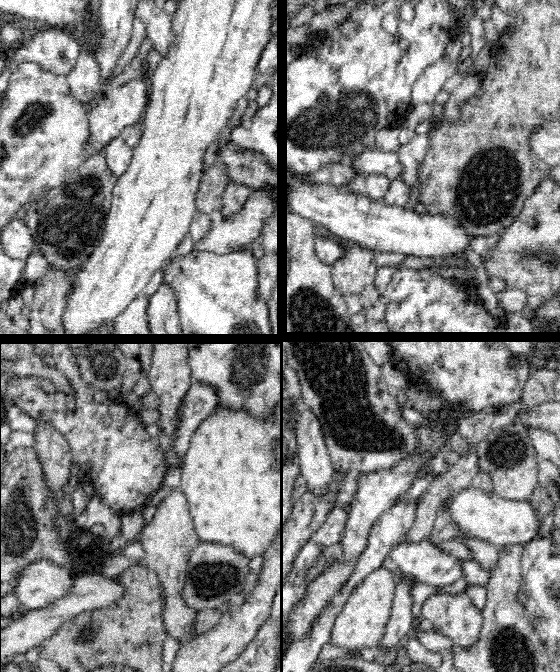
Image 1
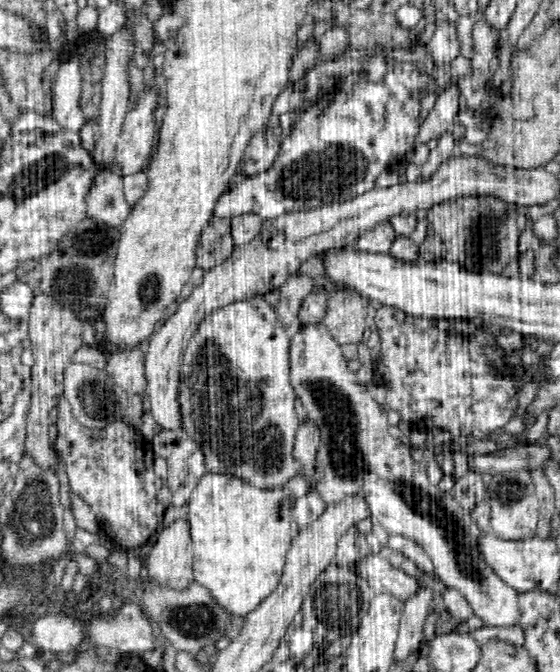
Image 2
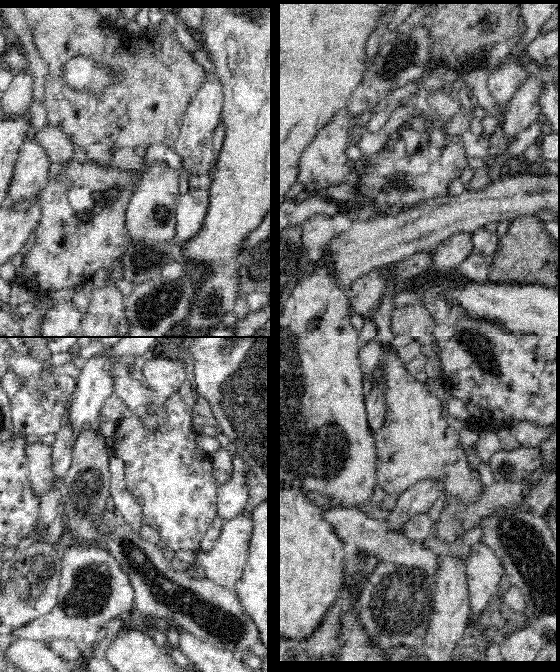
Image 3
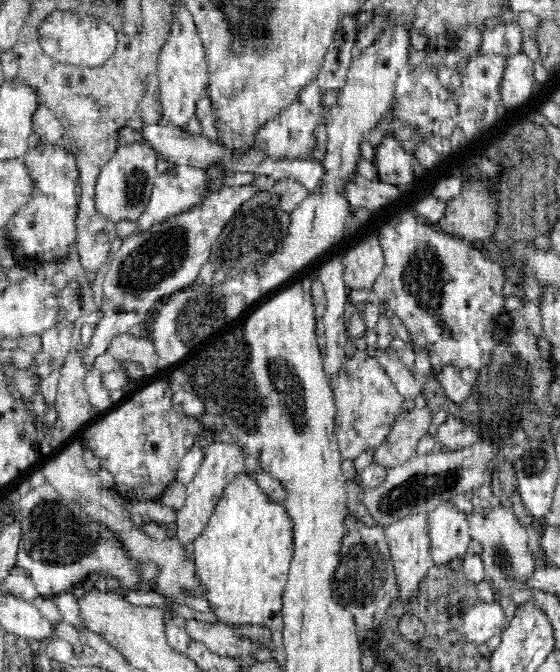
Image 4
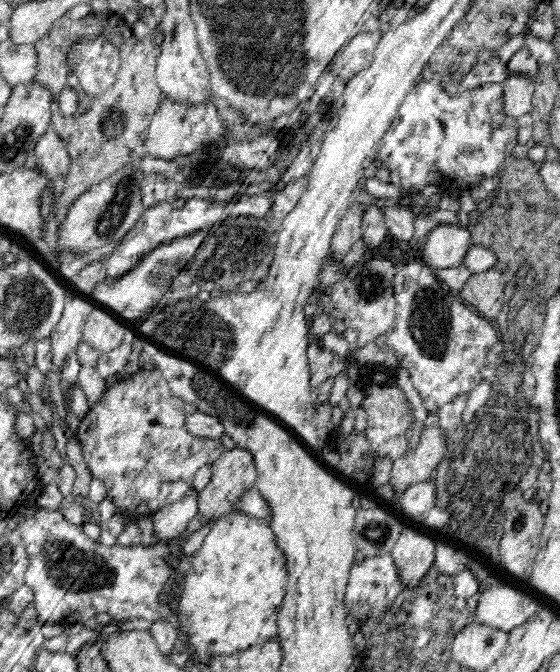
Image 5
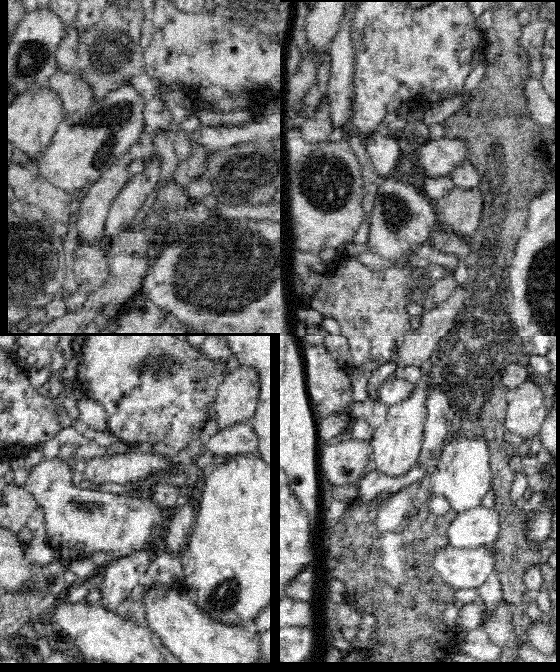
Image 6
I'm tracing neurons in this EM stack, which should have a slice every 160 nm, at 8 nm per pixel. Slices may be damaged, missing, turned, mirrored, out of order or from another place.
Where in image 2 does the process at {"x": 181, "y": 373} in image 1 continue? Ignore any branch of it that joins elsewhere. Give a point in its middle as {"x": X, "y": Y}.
{"x": 287, "y": 242}

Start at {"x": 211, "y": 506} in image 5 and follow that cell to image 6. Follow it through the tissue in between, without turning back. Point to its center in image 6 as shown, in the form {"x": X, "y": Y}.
{"x": 238, "y": 398}

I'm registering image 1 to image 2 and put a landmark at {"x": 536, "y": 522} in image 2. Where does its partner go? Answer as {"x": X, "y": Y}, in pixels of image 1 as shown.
{"x": 538, "y": 481}

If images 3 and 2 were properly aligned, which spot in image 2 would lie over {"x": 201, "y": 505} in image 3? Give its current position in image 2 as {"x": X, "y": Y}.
{"x": 150, "y": 493}

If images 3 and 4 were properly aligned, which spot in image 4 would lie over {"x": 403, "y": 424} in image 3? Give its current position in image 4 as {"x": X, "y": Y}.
{"x": 355, "y": 393}

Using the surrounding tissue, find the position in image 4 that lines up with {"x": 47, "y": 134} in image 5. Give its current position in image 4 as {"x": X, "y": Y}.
{"x": 51, "y": 114}

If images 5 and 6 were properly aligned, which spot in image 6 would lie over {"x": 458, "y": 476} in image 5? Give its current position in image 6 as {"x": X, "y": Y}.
{"x": 448, "y": 368}

